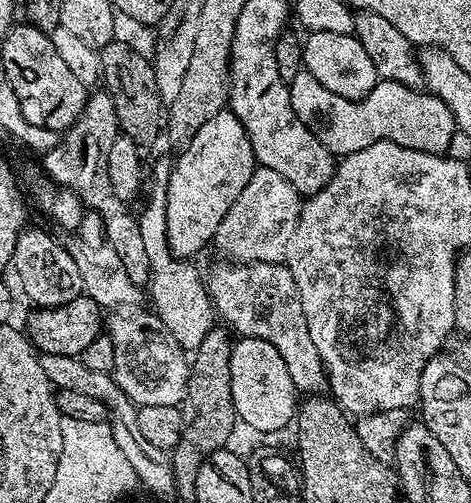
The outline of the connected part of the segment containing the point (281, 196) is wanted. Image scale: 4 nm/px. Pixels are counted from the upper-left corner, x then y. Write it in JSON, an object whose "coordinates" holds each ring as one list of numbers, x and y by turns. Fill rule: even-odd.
{"coordinates":[[272,168,255,169,252,180,244,188,244,192,228,208,228,216,220,220,220,228,216,228,213,245,223,254,223,259,234,264,251,262,285,263,288,244,298,227,302,215,303,195,298,193,280,172,272,172]]}

